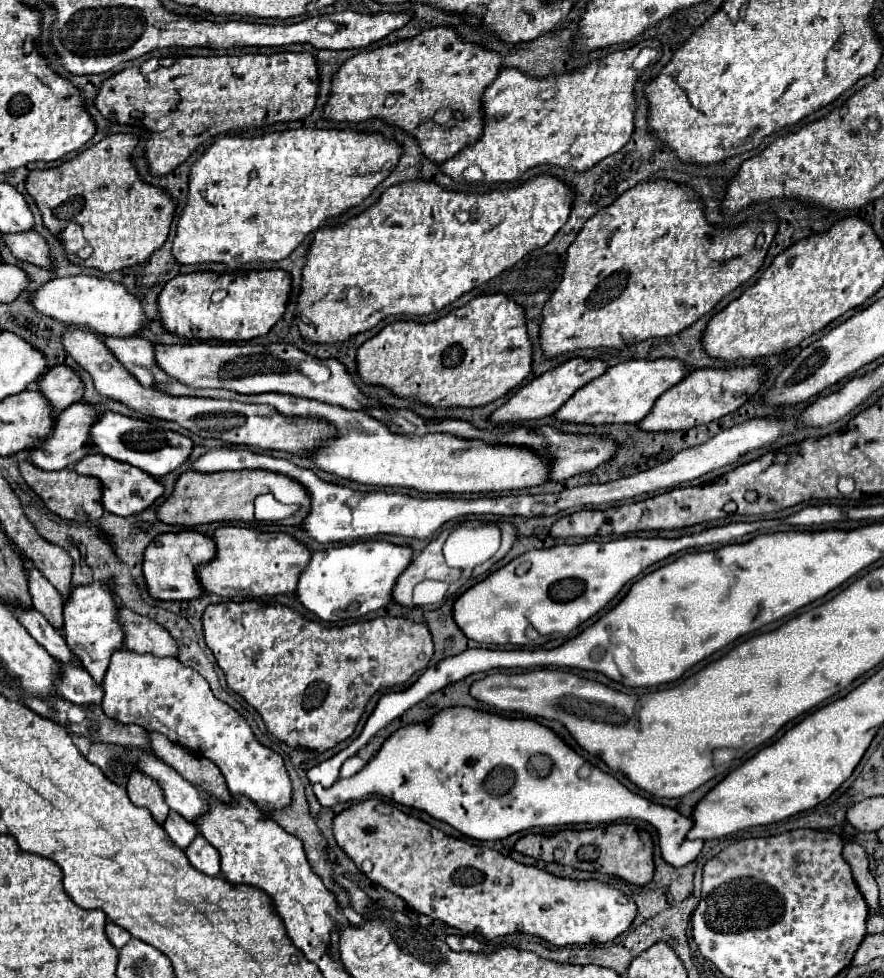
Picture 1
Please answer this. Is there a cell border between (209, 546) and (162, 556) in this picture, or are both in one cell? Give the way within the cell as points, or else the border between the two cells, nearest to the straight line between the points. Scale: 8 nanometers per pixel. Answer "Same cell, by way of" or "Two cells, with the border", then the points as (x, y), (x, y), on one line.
Same cell, by way of (192, 536)

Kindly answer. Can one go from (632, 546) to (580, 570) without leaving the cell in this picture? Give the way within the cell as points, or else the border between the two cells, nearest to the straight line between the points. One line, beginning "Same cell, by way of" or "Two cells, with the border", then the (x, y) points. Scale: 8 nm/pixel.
Same cell, by way of (586, 573)

